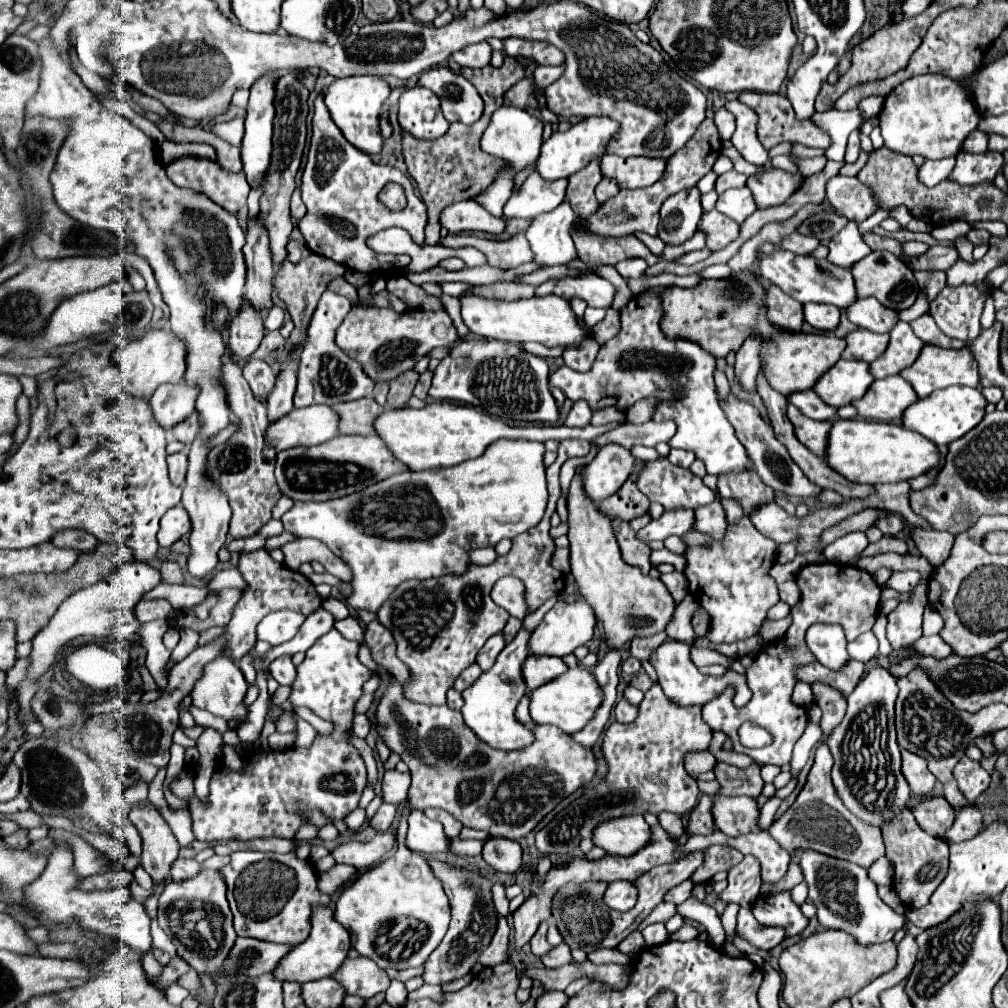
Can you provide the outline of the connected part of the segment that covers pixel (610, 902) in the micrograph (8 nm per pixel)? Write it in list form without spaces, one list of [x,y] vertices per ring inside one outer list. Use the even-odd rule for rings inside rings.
[[[623,880],[611,882],[603,894],[603,902],[613,910],[631,910],[637,902],[637,890],[633,884]]]

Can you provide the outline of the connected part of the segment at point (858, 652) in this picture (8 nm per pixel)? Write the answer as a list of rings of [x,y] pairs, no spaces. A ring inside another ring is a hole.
[[[865,632],[863,636],[859,636],[859,640],[849,642],[847,644],[847,652],[855,660],[869,662],[871,658],[877,656],[877,638],[875,638],[875,634],[873,632]]]

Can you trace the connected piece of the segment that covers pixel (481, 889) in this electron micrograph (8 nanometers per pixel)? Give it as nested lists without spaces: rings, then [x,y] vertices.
[[[429,860],[429,866],[433,868],[435,876],[441,880],[443,890],[449,898],[451,924],[449,924],[449,930],[447,930],[443,942],[435,948],[435,952],[429,956],[429,960],[423,966],[425,968],[423,980],[427,984],[443,984],[443,982],[465,976],[473,968],[479,954],[489,946],[489,942],[495,934],[497,912],[491,902],[491,884],[493,884],[491,878],[471,874],[465,868],[459,868],[459,866],[447,864],[447,862],[439,862],[439,860]]]

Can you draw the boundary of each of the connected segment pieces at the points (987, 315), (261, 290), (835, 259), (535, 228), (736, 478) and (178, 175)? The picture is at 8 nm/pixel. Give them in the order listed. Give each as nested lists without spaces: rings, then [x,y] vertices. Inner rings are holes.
[[[990,295],[987,297],[985,307],[981,315],[981,325],[993,325],[996,319],[996,309],[994,299]]]
[[[259,216],[251,218],[247,224],[247,242],[243,246],[243,256],[247,264],[247,284],[243,288],[243,296],[249,304],[261,310],[269,310],[271,302],[271,250],[267,240],[267,230],[263,228],[263,220]]]
[[[849,222],[831,242],[829,242],[829,254],[827,260],[831,264],[839,264],[843,268],[851,268],[857,260],[867,256],[871,248],[865,244],[861,232],[857,230],[855,222]]]
[[[563,200],[563,204],[559,204],[555,210],[545,212],[531,222],[527,228],[527,240],[535,254],[535,262],[545,266],[567,264],[577,256],[571,240],[575,220],[577,216],[569,200]]]
[[[747,468],[747,472],[731,472],[731,476],[719,476],[717,492],[725,498],[737,498],[745,514],[773,500],[773,490],[759,480],[753,468]]]
[[[179,158],[171,164],[167,164],[167,176],[169,180],[179,186],[179,188],[191,188],[195,192],[203,192],[207,198],[215,200],[215,204],[219,204],[221,208],[227,208],[227,212],[237,214],[239,208],[247,206],[247,194],[249,194],[249,184],[243,176],[243,172],[229,172],[223,170],[217,162],[213,160],[199,160],[199,158]]]

